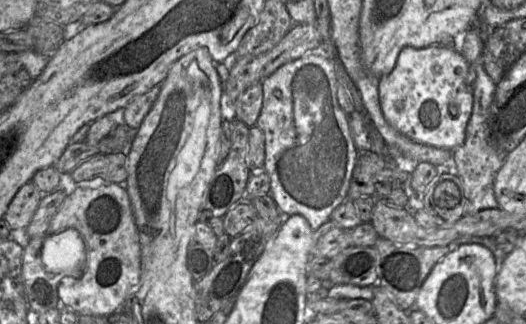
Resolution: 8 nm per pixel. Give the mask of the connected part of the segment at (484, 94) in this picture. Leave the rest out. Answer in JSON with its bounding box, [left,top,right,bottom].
[453,26,507,215]

